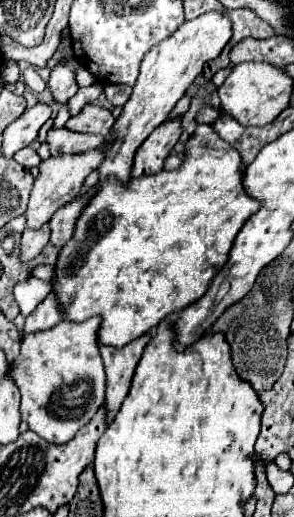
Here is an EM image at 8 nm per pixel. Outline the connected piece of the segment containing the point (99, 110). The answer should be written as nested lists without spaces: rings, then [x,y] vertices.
[[[85,105],[79,115],[71,117],[65,123],[65,127],[79,133],[95,133],[95,135],[107,137],[113,123],[115,123],[115,117],[109,109],[99,105]]]

